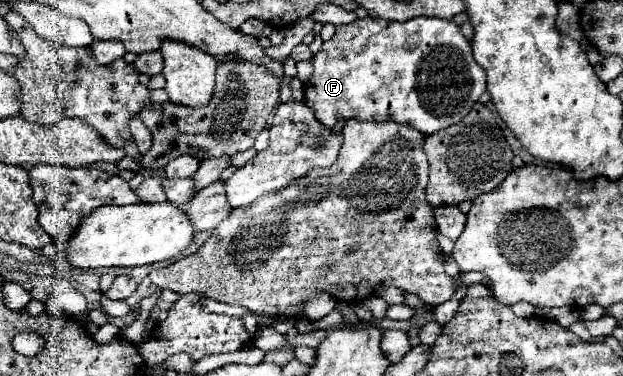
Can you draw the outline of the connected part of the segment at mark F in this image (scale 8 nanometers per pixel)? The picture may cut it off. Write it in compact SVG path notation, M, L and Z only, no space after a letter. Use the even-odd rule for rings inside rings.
M370 16L358 18L352 24L336 26L334 36L322 44L322 50L312 58L312 64L314 74L304 86L304 102L326 128L332 128L338 120L394 120L430 136L460 122L486 90L486 72L474 62L470 40L464 38L456 22L442 18L420 16L406 22Z

